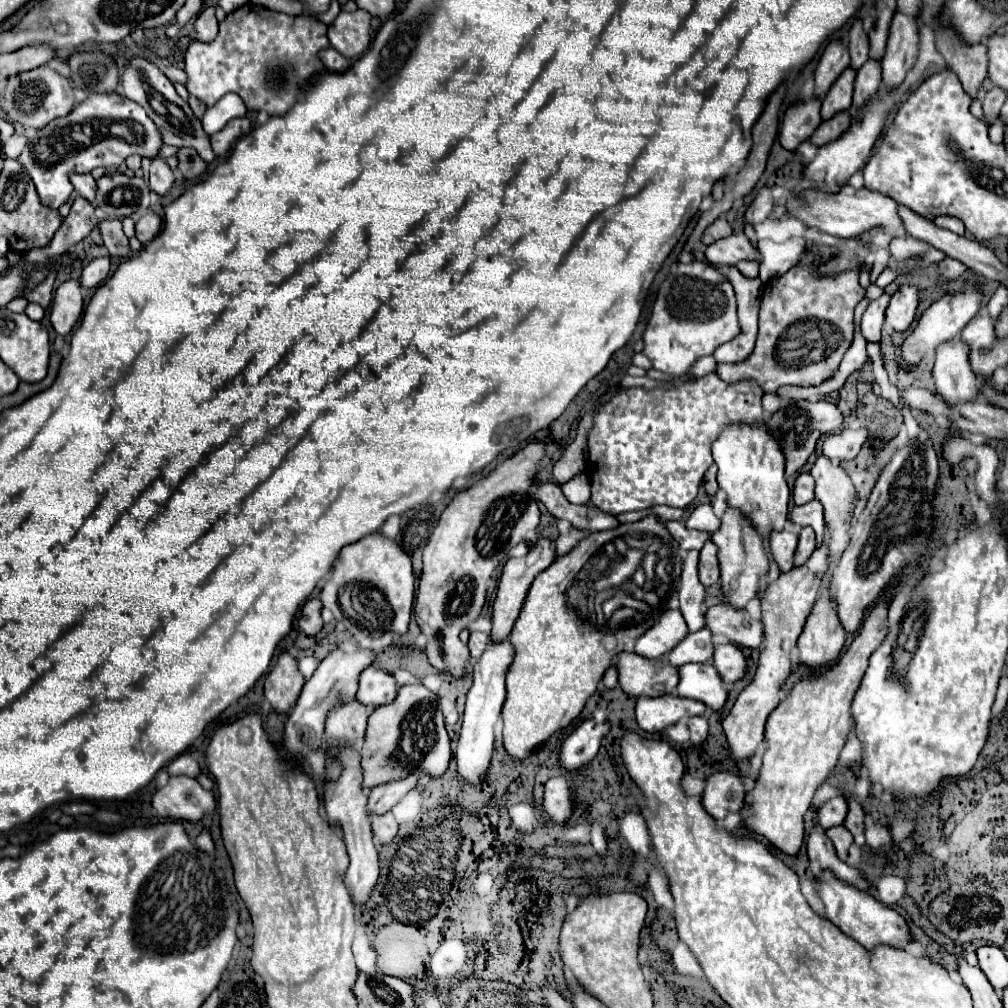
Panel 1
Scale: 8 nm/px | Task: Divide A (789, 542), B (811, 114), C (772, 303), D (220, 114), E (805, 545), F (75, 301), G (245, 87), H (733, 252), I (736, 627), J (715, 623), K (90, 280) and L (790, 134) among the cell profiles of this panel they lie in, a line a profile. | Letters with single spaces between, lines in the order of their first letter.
A
B L
C
D
E
F
G
H
I J
K

